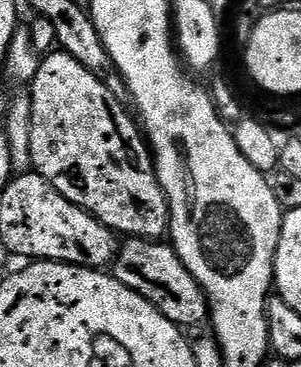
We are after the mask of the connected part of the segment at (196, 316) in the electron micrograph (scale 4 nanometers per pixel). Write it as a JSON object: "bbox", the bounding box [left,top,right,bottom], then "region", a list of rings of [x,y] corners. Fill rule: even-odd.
{"bbox":[112,237,208,329],"region":[[[130,237],[123,243],[126,244],[117,248],[112,264],[114,278],[119,279],[128,289],[140,293],[140,297],[144,297],[177,327],[189,329],[197,323],[207,322],[208,304],[202,286],[196,277],[192,277],[192,273],[188,273],[169,242]]]}

